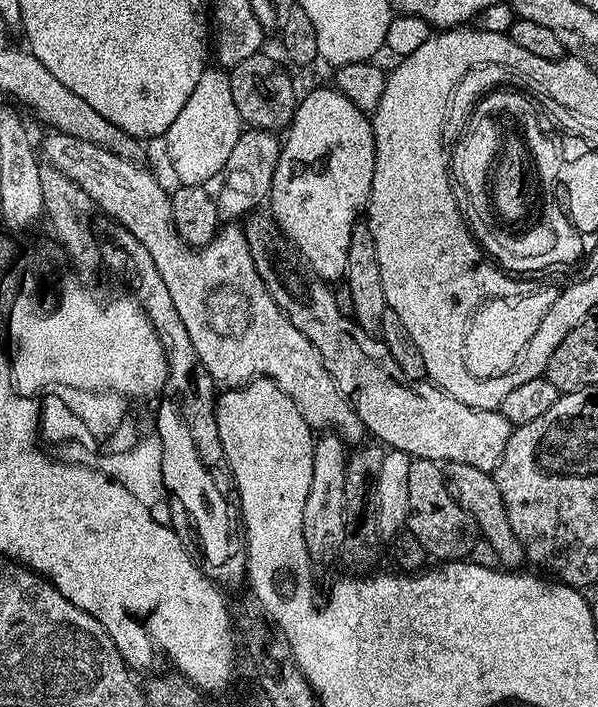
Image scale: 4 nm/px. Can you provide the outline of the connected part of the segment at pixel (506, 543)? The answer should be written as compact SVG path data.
M462 462L448 464L446 476L450 481L450 487L459 500L460 505L464 507L465 513L476 523L478 531L484 535L484 540L488 543L490 551L496 555L495 563L504 570L520 570L525 567L526 557L522 542L514 534L510 526L510 518L506 510L506 502L496 485L496 478L493 473L478 470L478 466L466 466Z

